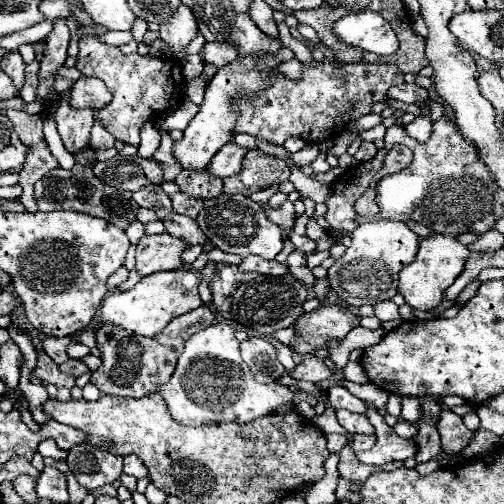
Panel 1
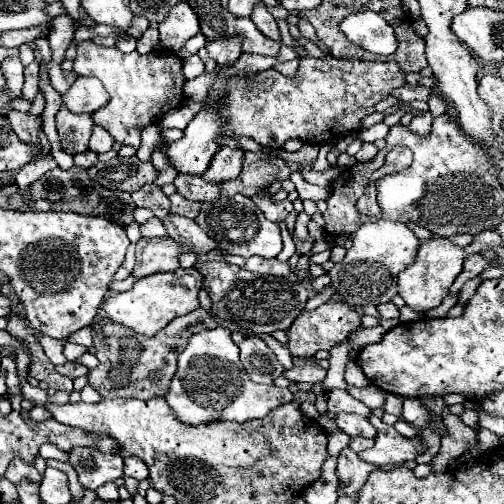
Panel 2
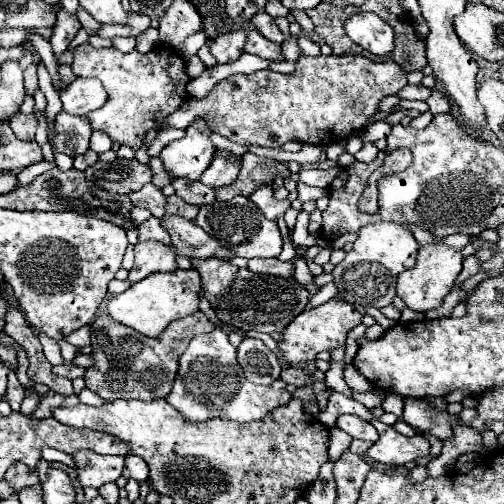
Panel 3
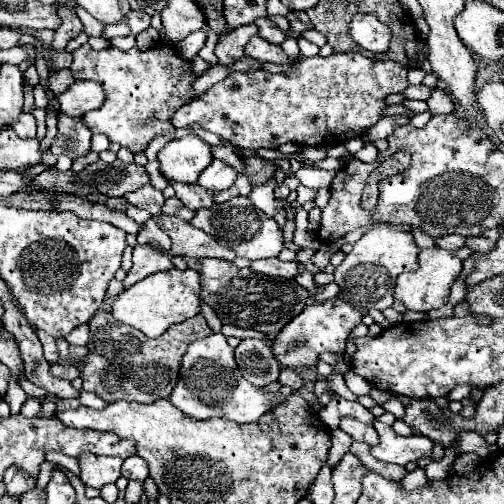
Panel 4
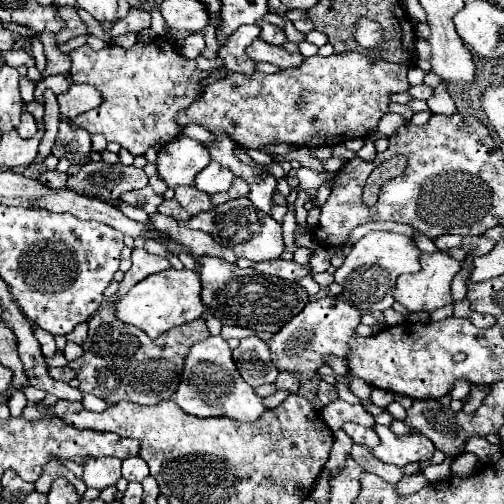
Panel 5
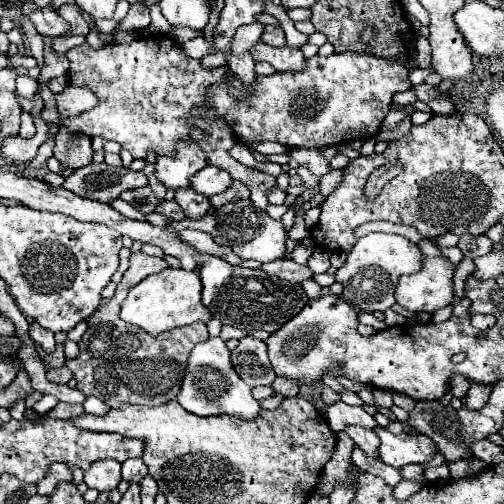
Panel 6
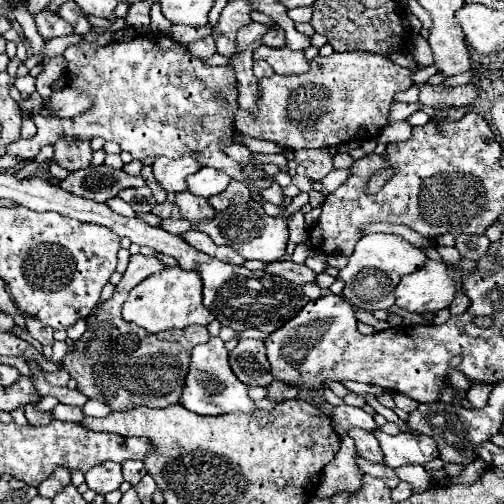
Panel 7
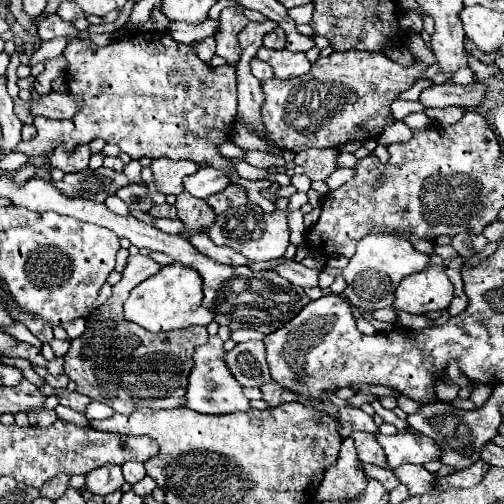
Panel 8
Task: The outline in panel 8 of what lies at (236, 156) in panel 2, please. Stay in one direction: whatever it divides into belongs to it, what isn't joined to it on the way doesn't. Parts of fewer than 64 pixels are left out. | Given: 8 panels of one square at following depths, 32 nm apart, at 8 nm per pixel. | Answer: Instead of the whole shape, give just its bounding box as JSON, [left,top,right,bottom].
[184,168,230,198]

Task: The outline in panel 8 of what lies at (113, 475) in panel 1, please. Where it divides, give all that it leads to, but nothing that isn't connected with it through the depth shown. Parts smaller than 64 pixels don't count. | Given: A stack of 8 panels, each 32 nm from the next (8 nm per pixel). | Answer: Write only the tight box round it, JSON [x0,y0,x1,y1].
[86,464,124,496]

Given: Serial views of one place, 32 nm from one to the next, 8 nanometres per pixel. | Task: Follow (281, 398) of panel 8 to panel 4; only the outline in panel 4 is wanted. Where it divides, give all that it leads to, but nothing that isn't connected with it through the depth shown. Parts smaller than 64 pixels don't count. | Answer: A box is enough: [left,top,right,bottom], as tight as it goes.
[278,368,304,390]

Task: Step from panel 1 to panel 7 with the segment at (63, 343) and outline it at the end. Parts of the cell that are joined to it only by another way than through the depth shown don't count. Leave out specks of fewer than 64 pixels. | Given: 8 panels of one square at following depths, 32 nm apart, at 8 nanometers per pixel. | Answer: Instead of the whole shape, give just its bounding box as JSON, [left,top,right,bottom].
[26,318,54,346]

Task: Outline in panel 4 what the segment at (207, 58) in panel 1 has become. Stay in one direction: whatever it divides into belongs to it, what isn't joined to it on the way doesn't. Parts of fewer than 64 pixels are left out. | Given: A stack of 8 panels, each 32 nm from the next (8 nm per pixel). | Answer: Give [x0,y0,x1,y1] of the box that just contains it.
[214,24,258,66]

